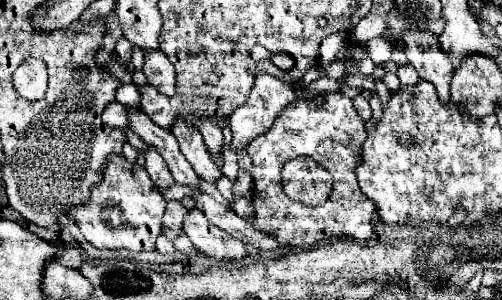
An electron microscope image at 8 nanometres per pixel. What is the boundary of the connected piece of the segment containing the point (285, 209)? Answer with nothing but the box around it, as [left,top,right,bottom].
[247,95,375,247]

